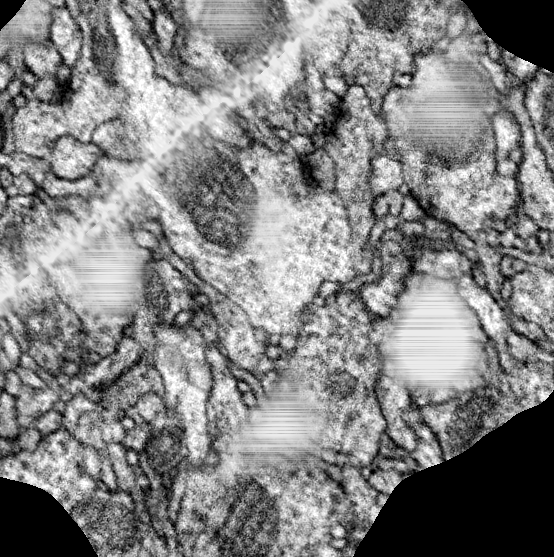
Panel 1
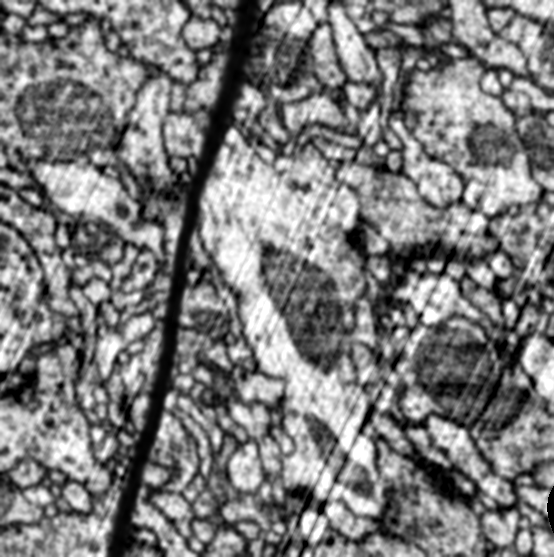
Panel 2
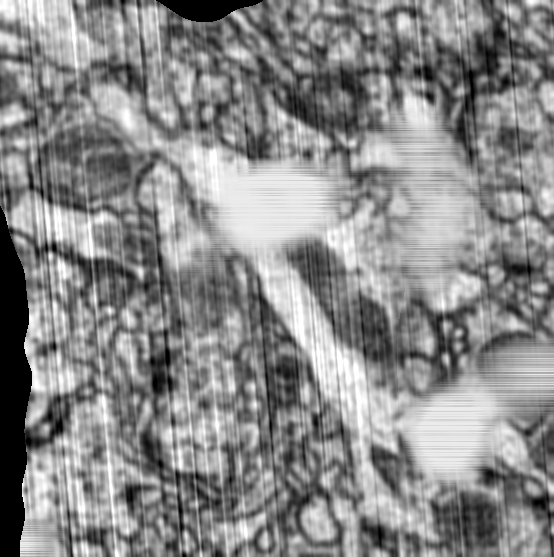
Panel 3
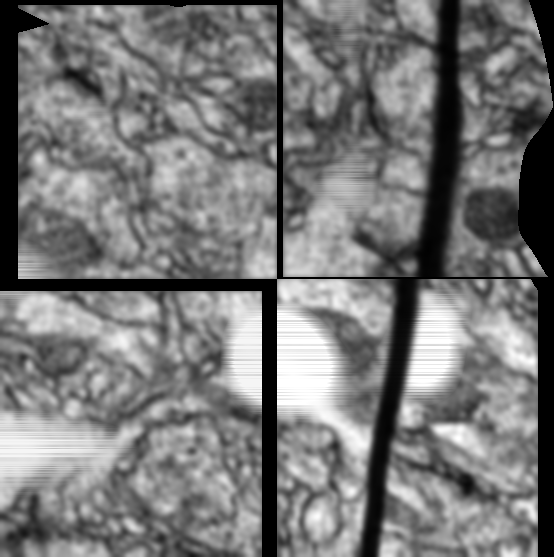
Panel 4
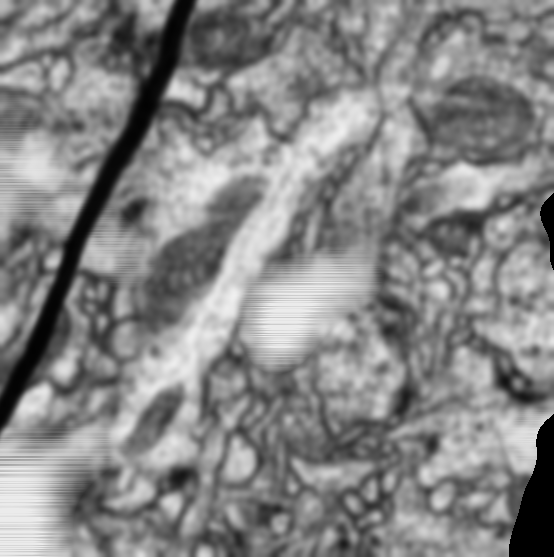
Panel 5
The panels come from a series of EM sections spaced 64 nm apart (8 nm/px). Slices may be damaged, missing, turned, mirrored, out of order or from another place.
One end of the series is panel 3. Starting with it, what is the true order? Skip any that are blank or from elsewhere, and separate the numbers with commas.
3, 5, 2, 4, 1

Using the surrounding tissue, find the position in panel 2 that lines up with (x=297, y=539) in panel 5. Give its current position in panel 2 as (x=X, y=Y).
(x=185, y=545)

